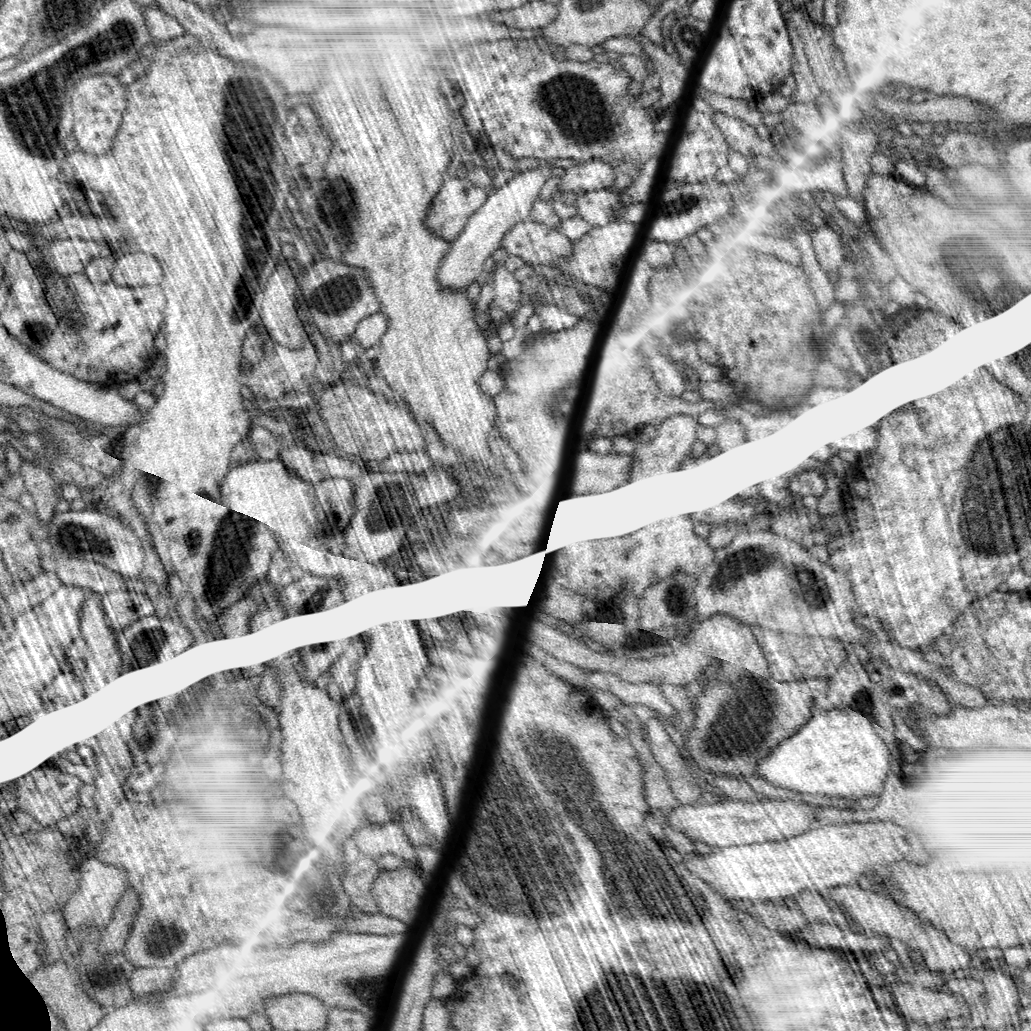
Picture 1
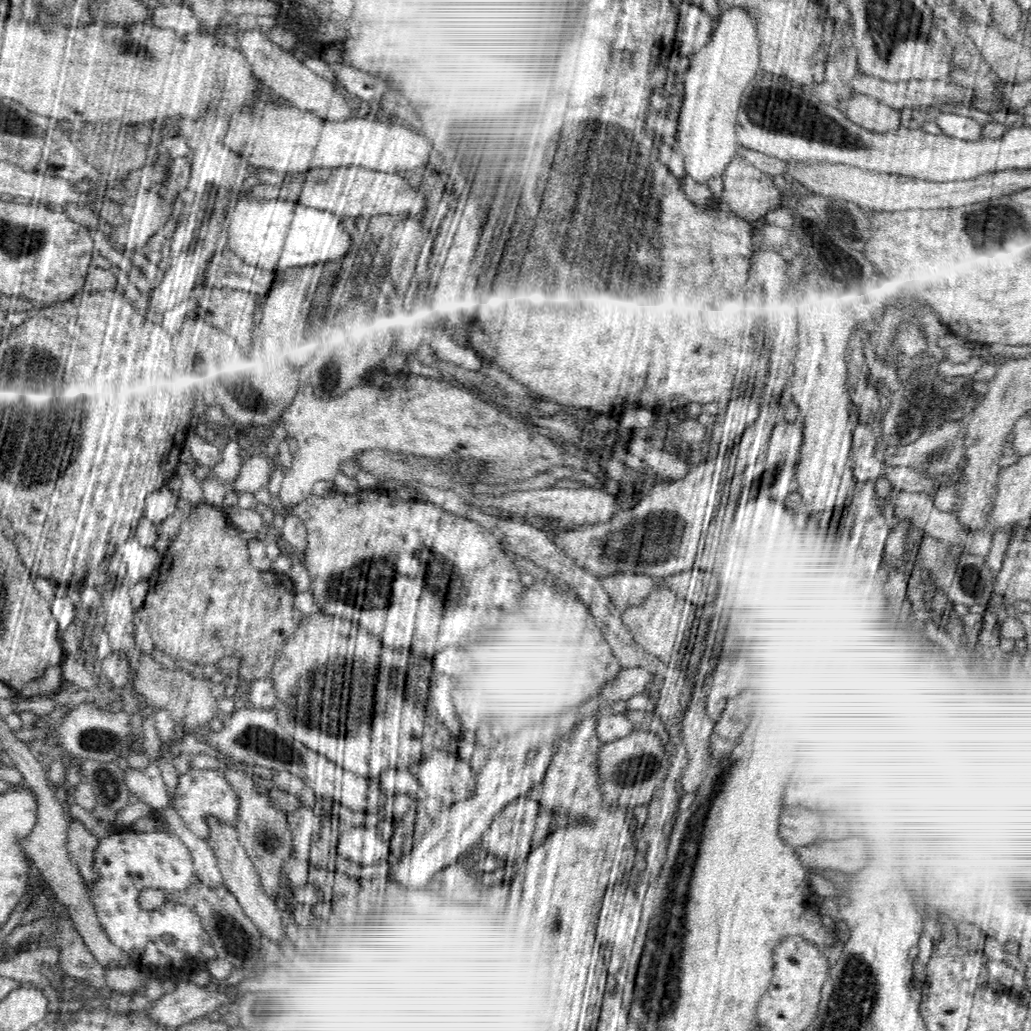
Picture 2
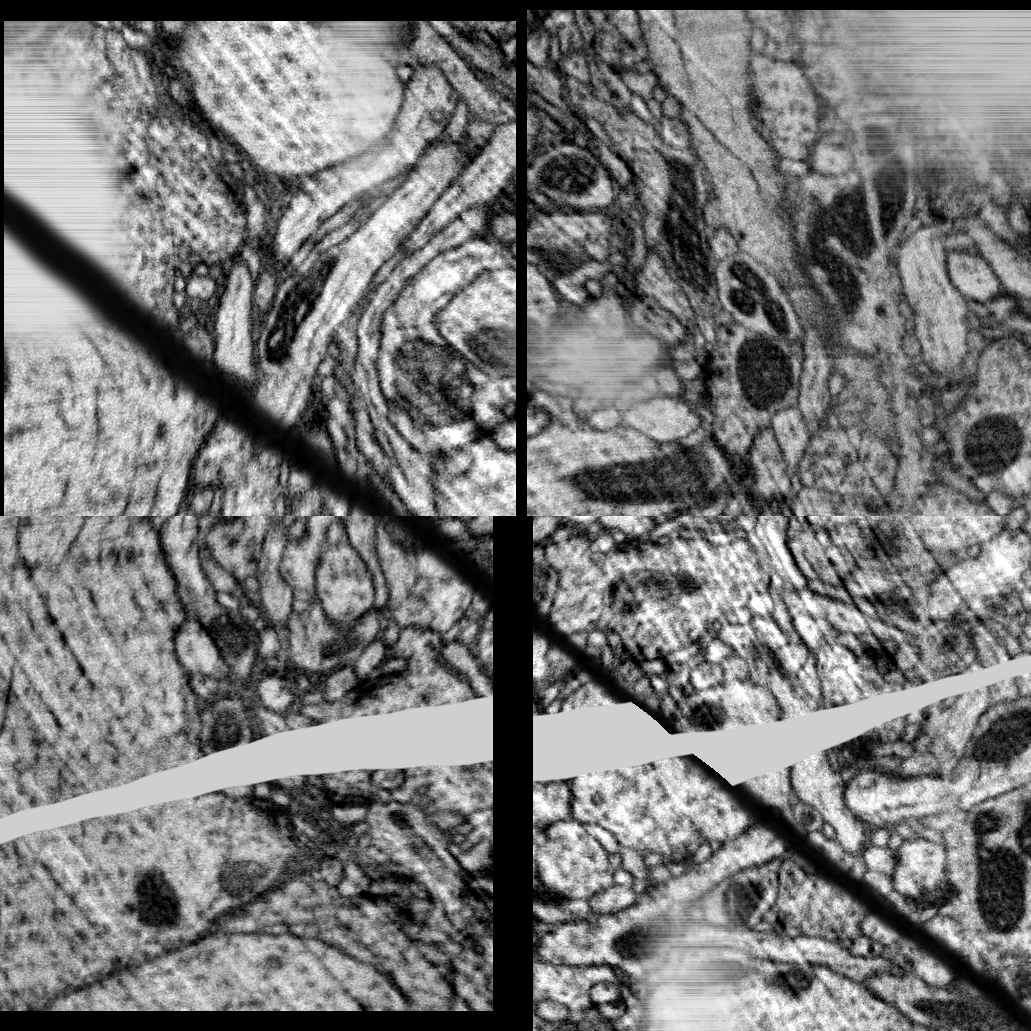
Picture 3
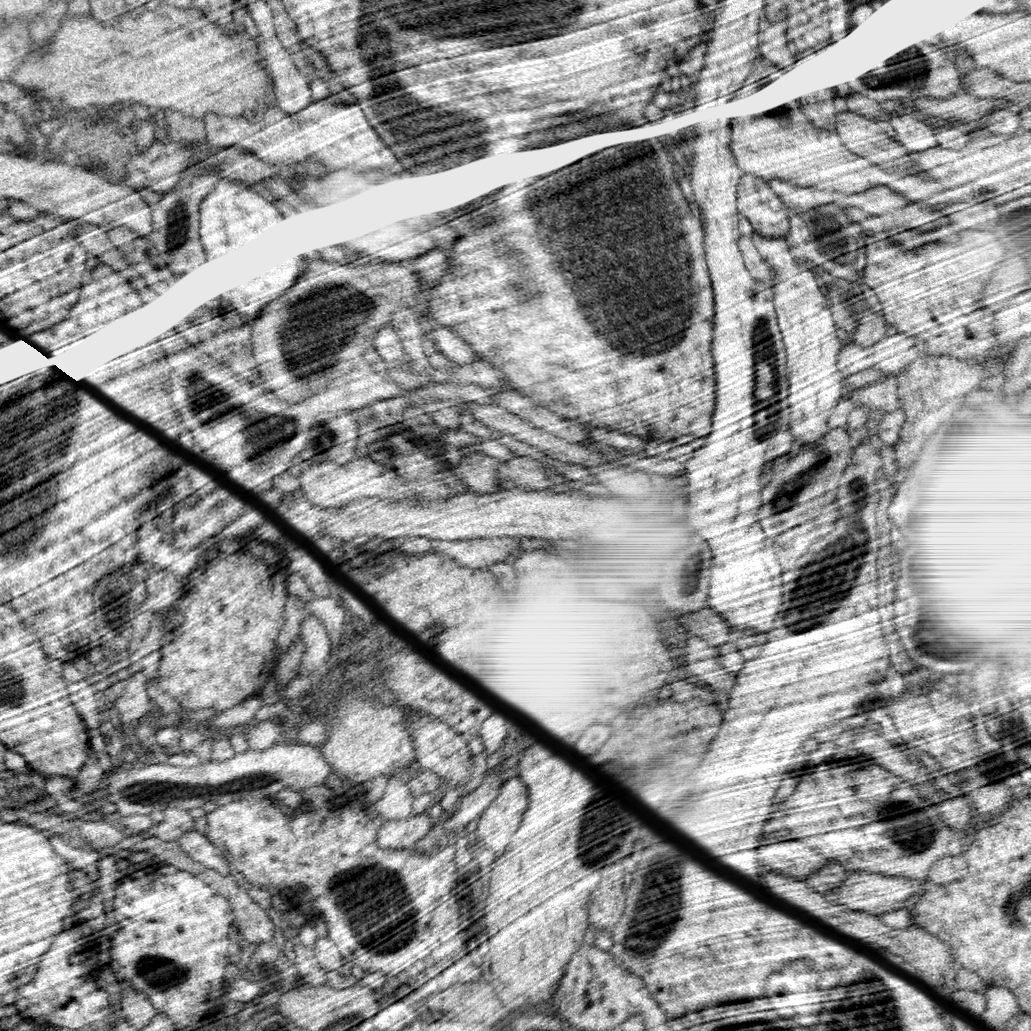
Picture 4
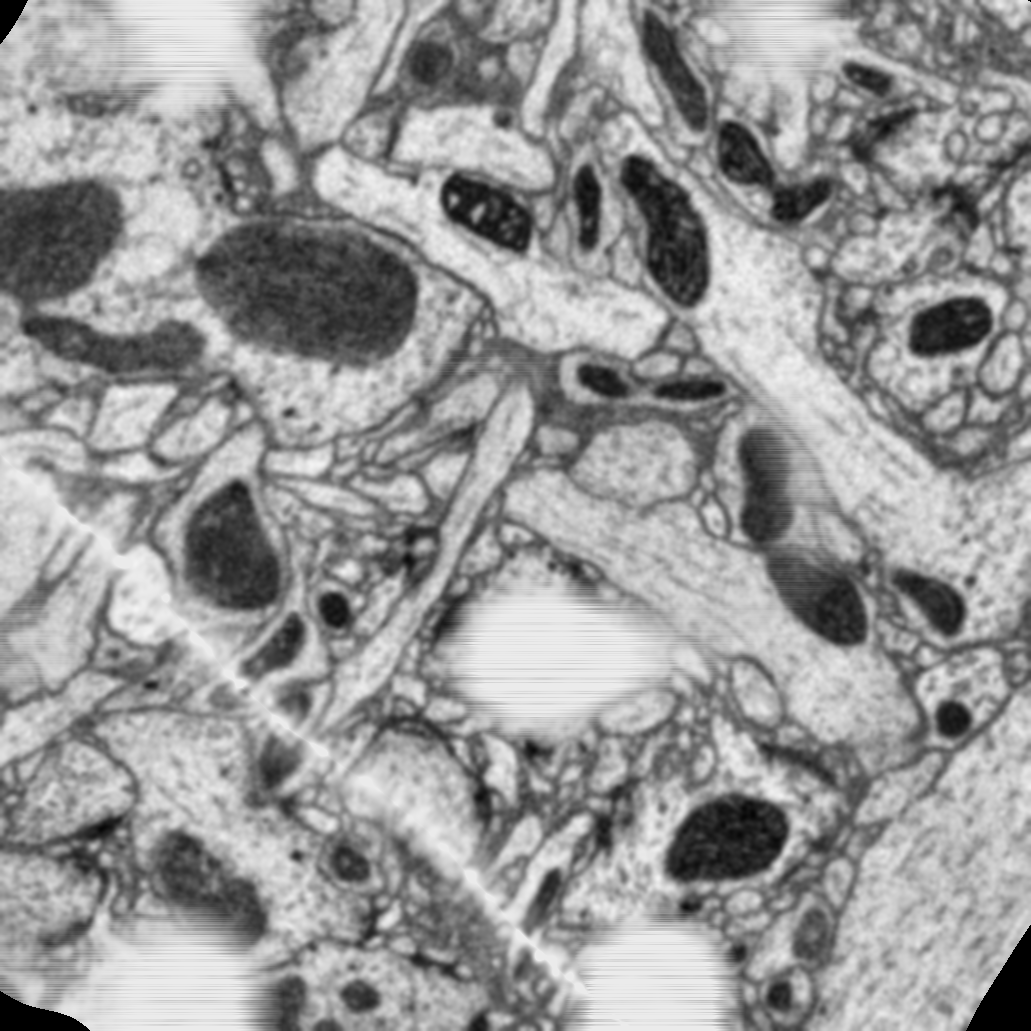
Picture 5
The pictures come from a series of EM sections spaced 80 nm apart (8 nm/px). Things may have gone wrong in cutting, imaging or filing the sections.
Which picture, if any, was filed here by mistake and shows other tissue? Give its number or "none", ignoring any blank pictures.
3

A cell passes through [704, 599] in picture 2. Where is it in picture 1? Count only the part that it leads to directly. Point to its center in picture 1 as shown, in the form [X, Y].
[312, 466]

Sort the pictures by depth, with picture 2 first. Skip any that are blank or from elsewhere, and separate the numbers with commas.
2, 1, 4, 5

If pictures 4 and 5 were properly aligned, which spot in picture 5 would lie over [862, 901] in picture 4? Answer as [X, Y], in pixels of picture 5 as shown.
[1003, 393]

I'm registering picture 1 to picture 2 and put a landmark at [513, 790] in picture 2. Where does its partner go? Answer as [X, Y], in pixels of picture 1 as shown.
[459, 246]

